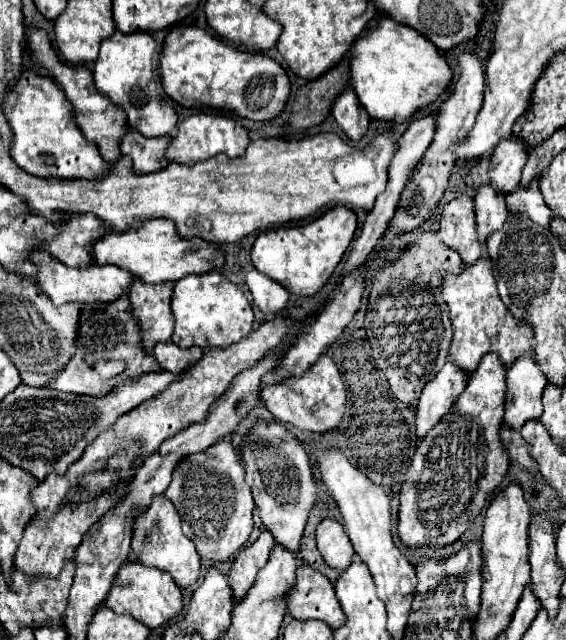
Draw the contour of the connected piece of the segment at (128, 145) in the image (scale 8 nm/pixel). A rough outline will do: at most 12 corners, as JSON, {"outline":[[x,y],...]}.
{"outline":[[127,126],[121,154],[139,174],[167,166],[169,136],[147,138]]}

